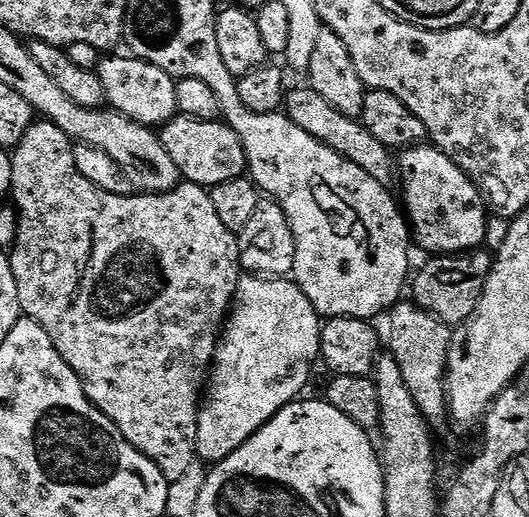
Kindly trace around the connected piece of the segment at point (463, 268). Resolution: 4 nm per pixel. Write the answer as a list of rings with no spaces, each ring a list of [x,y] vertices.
[[[477,249],[467,252],[466,257],[442,255],[429,258],[428,264],[410,279],[410,299],[426,313],[438,317],[449,327],[456,329],[458,325],[467,324],[468,318],[474,313],[478,301],[484,292],[486,281],[492,272],[494,262],[487,250]]]

